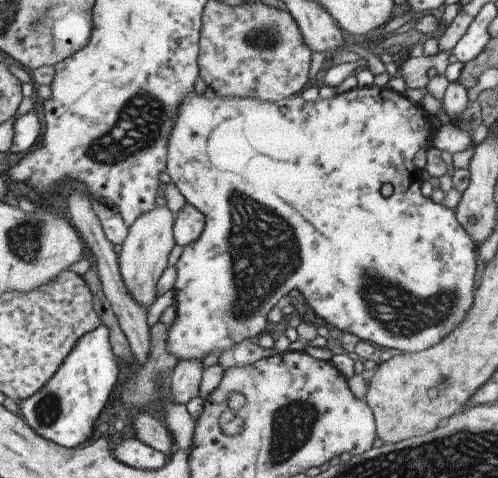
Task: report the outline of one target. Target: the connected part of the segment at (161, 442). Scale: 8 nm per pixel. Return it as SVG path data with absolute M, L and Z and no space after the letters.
M148 413L137 414L132 420L132 431L136 439L139 439L143 444L150 445L164 455L173 448L170 434L157 416L151 419Z

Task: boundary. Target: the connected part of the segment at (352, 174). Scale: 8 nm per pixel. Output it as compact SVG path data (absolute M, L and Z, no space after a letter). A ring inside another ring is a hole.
M369 86L368 88L351 88L351 90L347 90L347 92L337 93L333 98L329 98L328 100L321 100L321 98L317 97L313 102L306 102L300 95L289 96L278 102L262 102L257 98L250 97L236 98L231 96L220 98L215 94L213 98L207 99L203 94L197 94L194 91L189 92L189 94L183 98L183 102L177 106L177 110L175 110L175 122L173 122L173 126L171 126L171 134L169 134L169 138L167 138L167 148L165 148L165 172L168 174L171 180L170 182L177 186L177 190L179 190L181 196L183 196L185 202L201 212L204 218L204 227L197 240L193 240L193 242L190 242L183 247L181 255L174 265L175 282L172 286L174 301L172 305L175 306L176 312L175 319L168 328L165 344L167 352L175 356L175 362L179 362L179 360L201 360L201 362L203 362L203 359L214 351L218 351L219 354L221 354L223 351L231 349L234 344L237 344L244 339L249 340L249 338L259 337L269 328L266 320L267 313L274 306L279 305L283 301L283 298L287 297L289 291L293 289L297 290L299 295L301 294L301 296L305 298L307 308L311 308L313 314L319 316L325 324L337 328L337 331L343 334L344 332L353 334L359 341L364 341L365 343L373 342L373 344L377 344L377 346L396 349L402 353L415 354L427 350L427 348L431 348L435 346L437 342L443 340L447 334L451 333L451 330L455 330L457 324L461 324L461 320L463 320L465 314L469 312L469 308L471 308L472 300L474 298L473 283L475 282L475 252L473 252L474 244L471 241L471 238L469 238L469 234L461 228L461 224L457 222L454 212L441 204L431 202L429 197L424 198L420 195L421 181L419 180L418 170L415 169L415 166L412 164L412 158L418 150L423 148L423 146L438 143L438 135L434 134L433 126L431 126L431 118L432 116L429 116L421 106L413 104L413 102L407 100L401 93L388 90L386 87L383 87L383 90L373 86ZM385 183L389 183L393 187L393 193L391 196L387 196L387 198L383 198L383 196L379 194L379 186Z

